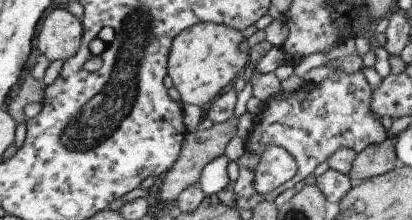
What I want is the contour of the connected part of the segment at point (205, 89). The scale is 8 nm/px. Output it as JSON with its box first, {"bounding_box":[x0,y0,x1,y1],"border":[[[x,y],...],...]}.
{"bounding_box":[169,22,251,106],"border":[[[214,22],[197,23],[189,30],[178,34],[173,41],[173,47],[169,59],[169,75],[173,80],[175,89],[180,93],[183,105],[200,106],[214,101],[218,95],[222,95],[224,89],[232,85],[232,81],[240,75],[240,71],[251,65],[249,38],[244,37],[242,31],[233,27]]]}

